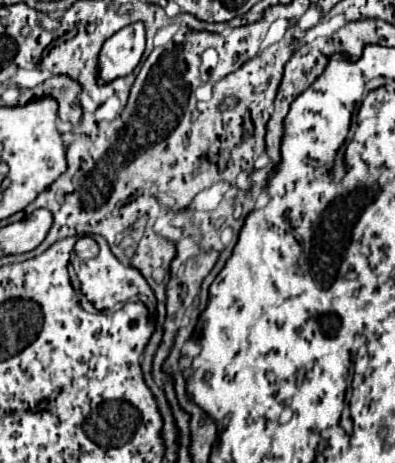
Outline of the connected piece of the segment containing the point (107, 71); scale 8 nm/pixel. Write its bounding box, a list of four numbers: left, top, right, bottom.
[99,21,145,83]

